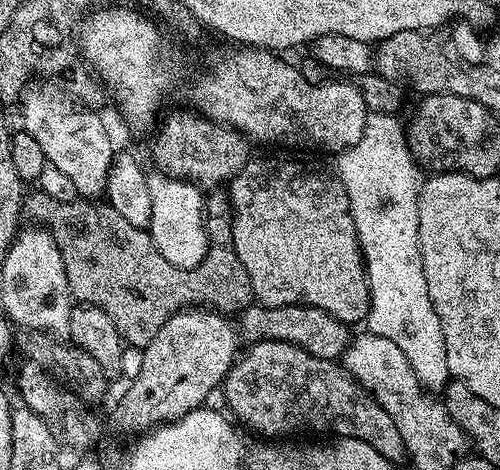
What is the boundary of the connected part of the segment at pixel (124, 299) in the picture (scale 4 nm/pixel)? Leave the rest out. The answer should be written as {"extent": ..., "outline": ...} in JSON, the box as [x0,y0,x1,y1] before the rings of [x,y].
{"extent":[23,188,255,346],"outline":[[[216,188],[206,195],[207,255],[197,268],[178,270],[155,253],[150,233],[144,227],[129,224],[109,204],[99,200],[62,202],[42,192],[28,193],[23,199],[23,214],[42,224],[53,236],[65,260],[65,276],[76,303],[101,308],[113,320],[120,338],[127,346],[147,346],[161,324],[182,310],[206,308],[238,315],[255,302],[249,272],[233,248],[233,212],[231,199]]]}

